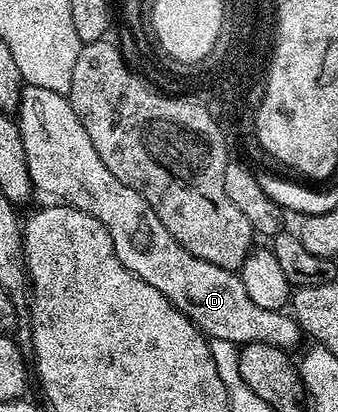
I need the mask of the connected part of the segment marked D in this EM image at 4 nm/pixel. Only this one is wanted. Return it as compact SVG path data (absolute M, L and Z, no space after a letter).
M24 85L17 111L17 121L21 128L21 144L25 144L25 164L29 164L31 185L36 191L44 194L44 199L72 206L97 220L109 232L109 240L113 240L113 248L117 252L117 260L129 268L145 284L153 284L161 296L165 296L191 322L194 322L208 339L216 338L233 342L236 346L248 346L250 342L260 342L276 346L288 352L294 351L299 341L304 341L303 329L290 313L283 310L260 308L253 304L245 293L245 284L241 284L238 273L225 268L217 268L217 264L209 264L209 260L201 260L201 256L193 256L161 224L161 220L153 208L133 188L121 184L109 168L105 168L101 156L97 156L97 148L93 148L93 140L89 140L89 132L85 132L85 124L77 120L77 112L73 112L70 101L57 92L49 92L49 88L37 88Z

